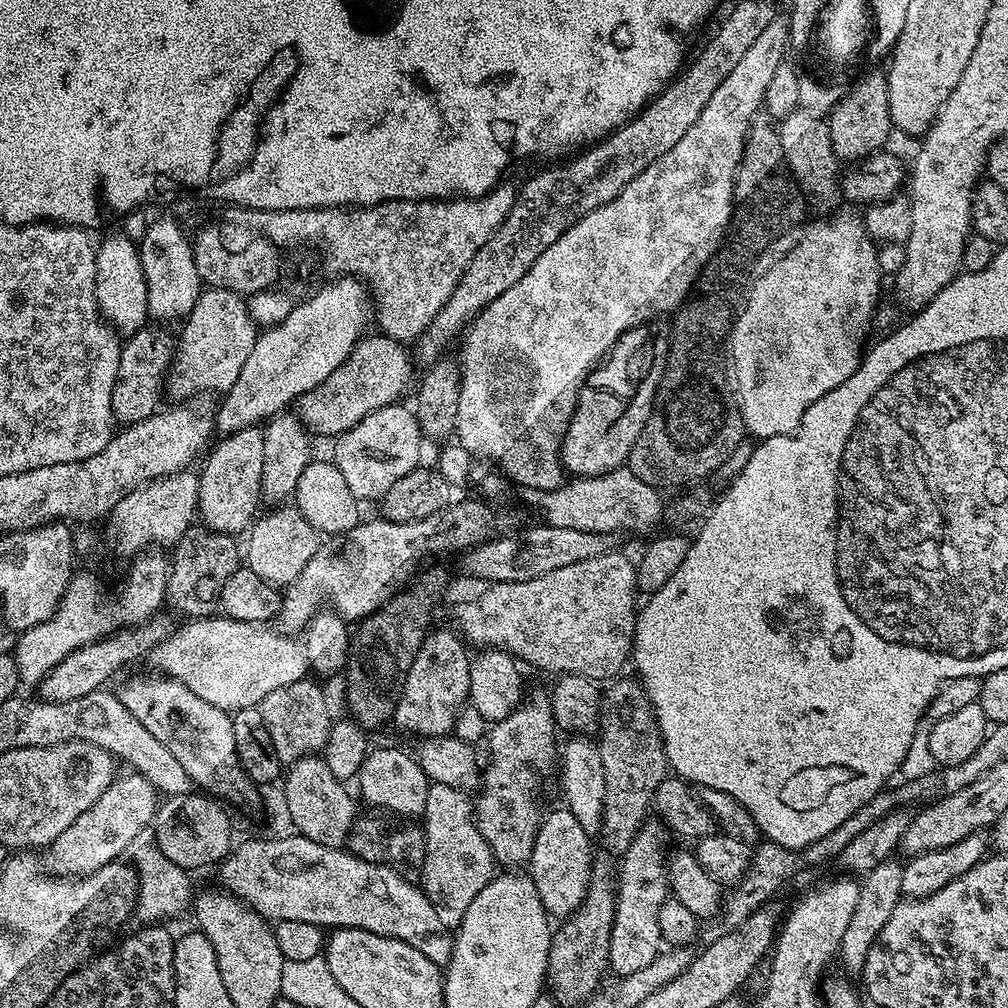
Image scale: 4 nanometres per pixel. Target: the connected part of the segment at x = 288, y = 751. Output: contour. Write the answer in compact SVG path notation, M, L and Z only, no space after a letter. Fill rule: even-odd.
M305 678L290 686L282 686L282 690L274 690L274 694L266 694L266 698L262 698L262 702L258 705L262 718L266 721L266 730L270 730L274 750L278 750L278 758L284 766L292 765L304 756L319 753L334 723L334 716L328 713L328 700L324 697L323 690L310 681L311 679Z

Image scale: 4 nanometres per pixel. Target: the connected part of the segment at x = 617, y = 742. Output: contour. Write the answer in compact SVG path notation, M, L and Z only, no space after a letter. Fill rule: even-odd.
M613 679L603 689L598 725L602 771L606 773L604 820L600 823L600 832L605 846L615 854L623 854L628 849L636 833L649 819L654 794L670 772L662 734L648 695L639 679L624 679Z

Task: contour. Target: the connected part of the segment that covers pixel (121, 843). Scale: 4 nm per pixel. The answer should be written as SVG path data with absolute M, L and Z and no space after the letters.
M139 774L121 775L90 806L90 810L78 814L58 838L49 844L42 856L42 863L51 875L57 878L79 878L89 876L94 870L102 870L111 860L119 860L131 849L134 838L143 828L149 827L156 819L158 790Z

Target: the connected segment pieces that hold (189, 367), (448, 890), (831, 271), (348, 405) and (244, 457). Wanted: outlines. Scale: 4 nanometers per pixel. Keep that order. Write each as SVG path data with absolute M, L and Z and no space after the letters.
M205 287L182 327L166 377L167 395L169 392L173 401L188 402L212 394L208 392L228 392L238 382L238 374L242 374L242 365L250 358L258 335L258 326L248 313L247 299L229 288Z
M429 783L422 817L426 838L422 887L434 910L438 910L438 918L449 930L460 927L466 910L470 910L470 902L478 898L482 886L489 884L494 875L492 851L476 825L474 804L468 796L469 793L461 787Z
M833 211L829 220L803 225L796 245L778 262L767 265L765 276L755 277L756 285L747 289L746 299L732 321L726 348L732 351L730 380L736 383L734 404L742 414L745 429L756 438L791 436L808 407L842 386L861 362L866 348L864 339L880 300L878 244L868 235L859 211L840 211Z
M383 334L365 335L354 346L354 350L336 370L314 390L299 397L298 415L305 428L313 437L341 436L346 430L358 426L366 414L374 414L374 410L382 410L386 406L397 403L400 395L413 383L412 368L414 356L408 352L403 343Z
M259 427L246 428L221 435L219 439L216 445L211 445L212 453L209 454L204 469L199 469L198 472L200 485L196 510L203 527L209 528L211 532L236 536L247 533L261 511L264 433Z

